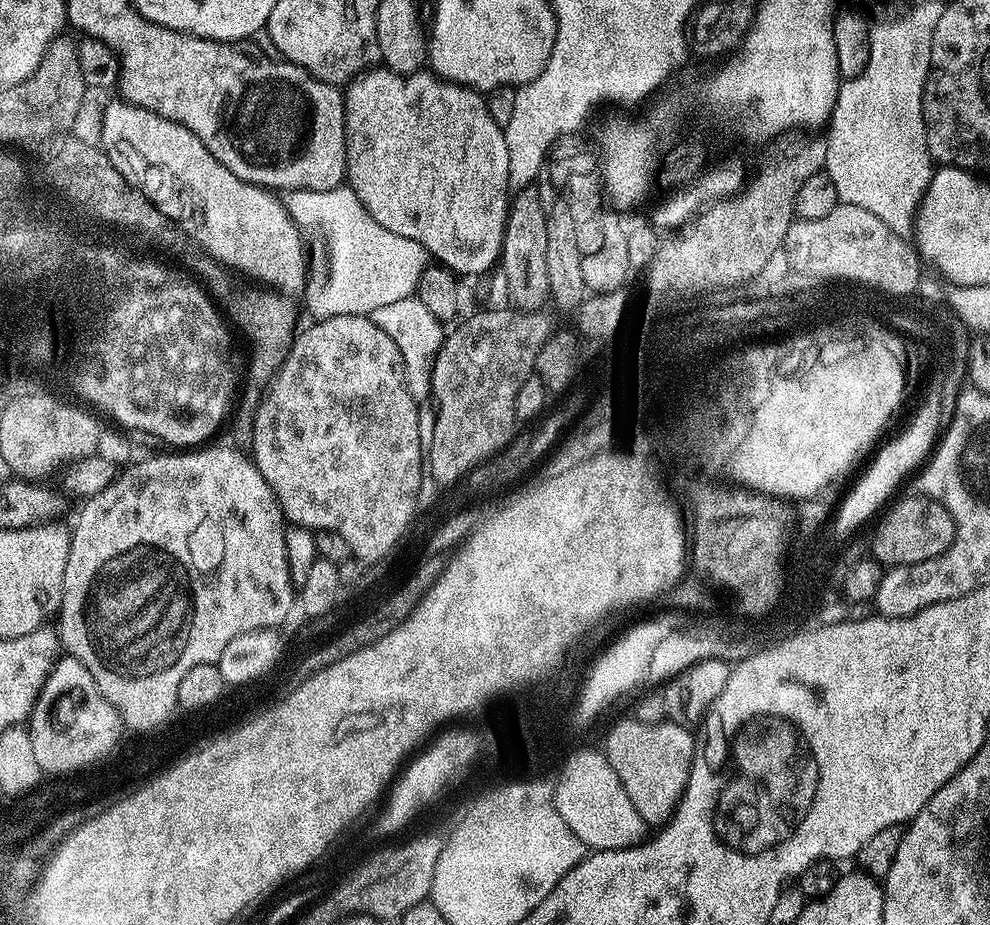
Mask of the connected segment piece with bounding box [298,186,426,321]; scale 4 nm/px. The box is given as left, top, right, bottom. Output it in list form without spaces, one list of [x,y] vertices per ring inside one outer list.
[[[341,186],[321,192],[301,192],[298,200],[304,203],[305,222],[320,228],[321,234],[324,235],[324,244],[328,247],[328,281],[325,282],[324,289],[306,304],[306,312],[312,315],[313,321],[334,318],[342,314],[371,317],[372,312],[381,306],[417,295],[426,267],[424,247],[414,242],[414,238],[402,238],[402,234],[386,230],[386,226],[382,226],[368,213],[352,187]]]

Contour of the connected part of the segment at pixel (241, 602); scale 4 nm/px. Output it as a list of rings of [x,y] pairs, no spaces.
[[[200,446],[195,450],[176,450],[173,456],[148,456],[145,460],[137,459],[135,462],[127,465],[123,469],[124,472],[113,479],[110,486],[106,486],[106,490],[102,490],[98,494],[87,497],[83,501],[84,509],[80,512],[80,517],[76,520],[76,529],[71,529],[70,550],[66,558],[66,574],[64,575],[64,593],[62,594],[62,602],[60,603],[60,611],[58,613],[58,621],[60,620],[60,628],[58,627],[58,639],[62,645],[63,651],[67,655],[72,656],[78,662],[82,662],[82,666],[86,666],[86,670],[90,670],[90,674],[94,678],[94,682],[98,686],[98,690],[106,698],[106,702],[110,702],[110,706],[114,706],[120,714],[120,719],[124,727],[134,726],[135,728],[148,728],[150,726],[162,726],[169,723],[173,719],[172,711],[177,711],[178,705],[178,685],[182,683],[182,678],[186,678],[186,674],[190,674],[190,670],[194,670],[194,666],[202,666],[203,664],[216,664],[222,658],[222,650],[226,650],[226,646],[233,638],[238,638],[238,634],[246,634],[250,630],[258,630],[259,628],[275,628],[279,621],[279,614],[285,611],[286,604],[282,600],[291,601],[294,596],[294,585],[290,574],[288,573],[288,559],[286,558],[286,546],[284,545],[284,534],[286,531],[286,521],[284,512],[277,502],[276,496],[272,492],[272,487],[266,482],[266,478],[262,476],[256,465],[247,455],[243,456],[236,448],[208,448],[212,446]]]

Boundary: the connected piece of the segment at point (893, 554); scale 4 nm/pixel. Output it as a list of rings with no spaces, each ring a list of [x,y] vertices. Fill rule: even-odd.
[[[921,494],[908,496],[892,506],[893,504],[882,514],[882,525],[874,547],[876,558],[885,567],[904,567],[932,560],[941,556],[953,544],[956,537],[956,520],[939,499]]]

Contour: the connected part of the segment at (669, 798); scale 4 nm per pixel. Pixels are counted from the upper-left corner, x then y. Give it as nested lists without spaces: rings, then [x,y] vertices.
[[[635,718],[620,720],[609,730],[602,745],[610,766],[614,766],[626,794],[630,794],[630,802],[634,802],[634,810],[638,810],[648,826],[663,826],[672,819],[692,772],[698,748],[695,743],[692,745],[688,728],[680,724],[643,724]]]

